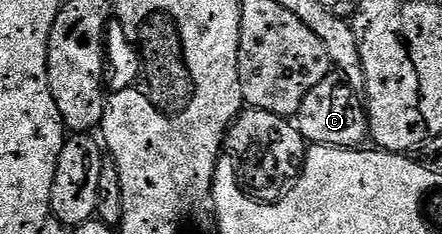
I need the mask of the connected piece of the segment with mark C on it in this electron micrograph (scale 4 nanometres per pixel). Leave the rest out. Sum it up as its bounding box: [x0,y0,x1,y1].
[296,72,367,148]

